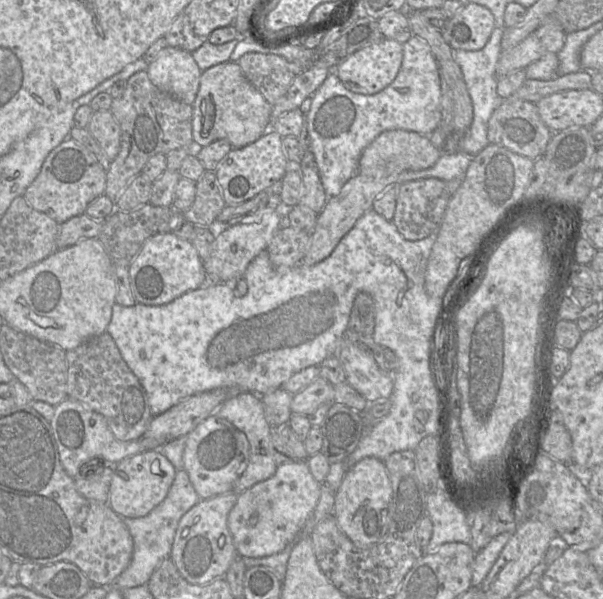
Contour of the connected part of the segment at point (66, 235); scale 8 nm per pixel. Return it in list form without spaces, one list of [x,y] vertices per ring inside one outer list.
[[[84,213],[61,223],[57,237],[57,250],[75,245],[85,238],[97,238],[104,221],[93,219]]]

